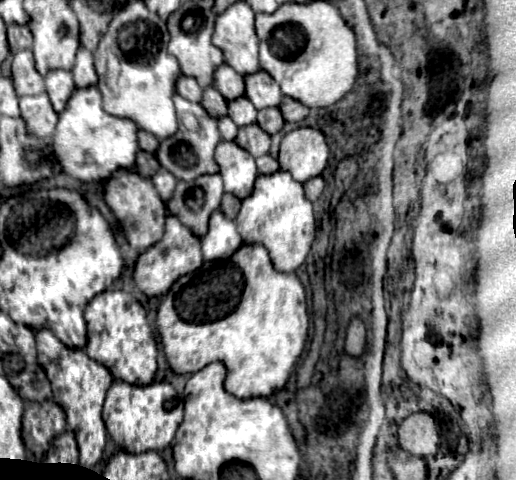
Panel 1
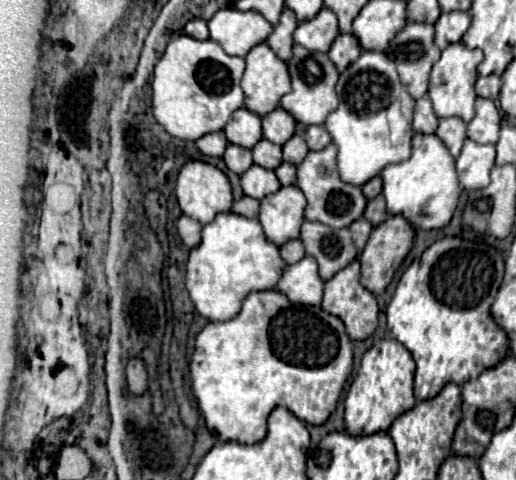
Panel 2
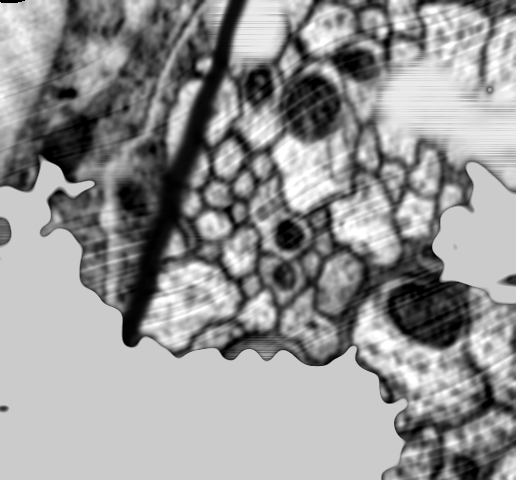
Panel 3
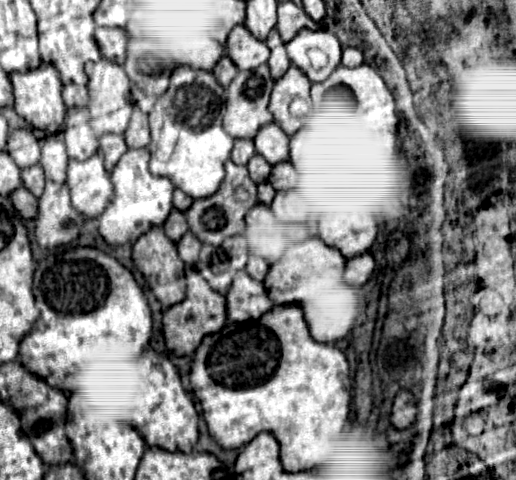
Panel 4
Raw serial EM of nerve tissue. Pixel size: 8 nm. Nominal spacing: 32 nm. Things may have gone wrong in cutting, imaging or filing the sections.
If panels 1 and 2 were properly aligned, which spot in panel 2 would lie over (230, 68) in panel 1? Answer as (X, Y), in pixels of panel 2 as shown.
(272, 112)

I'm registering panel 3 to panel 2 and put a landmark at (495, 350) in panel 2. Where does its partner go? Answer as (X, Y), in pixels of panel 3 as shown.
(475, 397)

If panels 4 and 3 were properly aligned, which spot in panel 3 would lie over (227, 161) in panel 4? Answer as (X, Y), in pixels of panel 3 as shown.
(276, 175)

